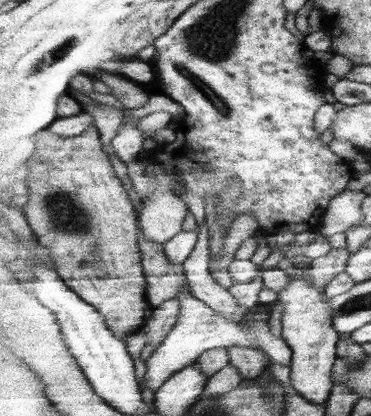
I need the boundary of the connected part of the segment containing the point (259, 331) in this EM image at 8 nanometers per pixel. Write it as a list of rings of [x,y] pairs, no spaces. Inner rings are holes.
[[[191,292],[181,293],[179,296],[183,303],[183,312],[176,327],[171,331],[167,340],[147,359],[148,371],[143,388],[159,393],[167,381],[178,372],[189,368],[205,354],[205,351],[216,348],[229,348],[229,346],[247,346],[265,349],[272,361],[277,364],[291,364],[294,361],[293,347],[284,337],[275,337],[271,332],[271,308],[253,307],[252,312],[244,320],[231,320],[225,318],[212,306],[197,298]]]

